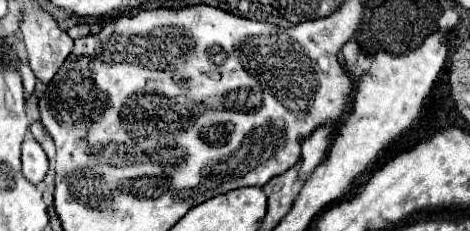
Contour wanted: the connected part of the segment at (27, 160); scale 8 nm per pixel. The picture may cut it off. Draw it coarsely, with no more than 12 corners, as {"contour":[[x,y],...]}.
{"contour":[[34,138],[22,144],[22,174],[38,184],[48,156]]}

